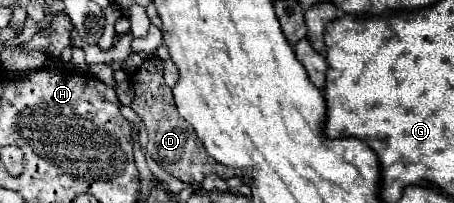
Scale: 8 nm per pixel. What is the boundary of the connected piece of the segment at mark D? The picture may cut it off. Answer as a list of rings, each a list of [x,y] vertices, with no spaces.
[[[152,57],[146,59],[136,73],[132,75],[132,89],[134,89],[134,101],[132,101],[132,109],[140,115],[140,119],[146,125],[148,131],[148,145],[146,145],[146,153],[158,161],[158,165],[168,171],[172,177],[180,179],[182,183],[188,185],[200,185],[202,179],[206,175],[218,175],[220,179],[230,179],[228,177],[228,167],[216,163],[204,149],[202,141],[196,137],[194,129],[178,115],[174,99],[172,99],[172,89],[164,83],[162,77],[162,59]]]

